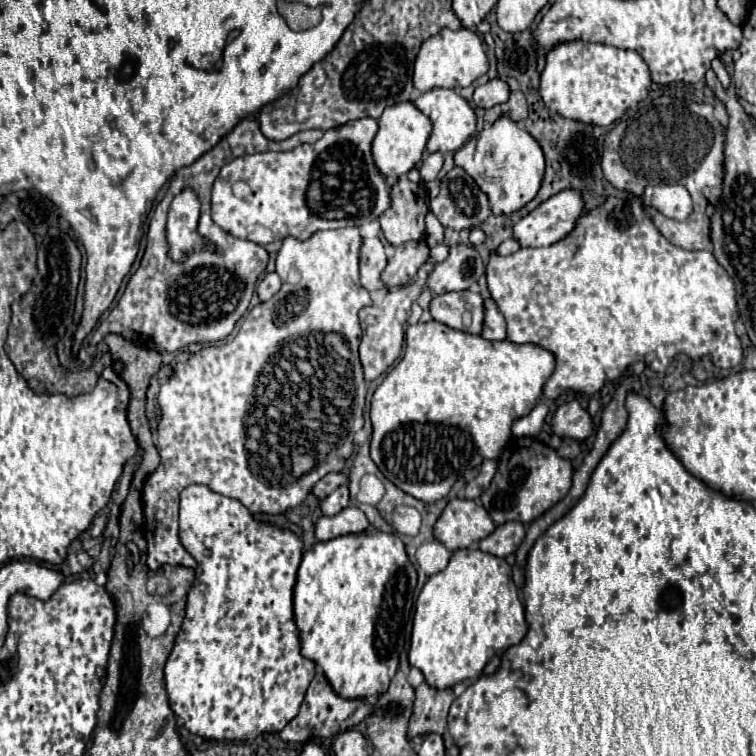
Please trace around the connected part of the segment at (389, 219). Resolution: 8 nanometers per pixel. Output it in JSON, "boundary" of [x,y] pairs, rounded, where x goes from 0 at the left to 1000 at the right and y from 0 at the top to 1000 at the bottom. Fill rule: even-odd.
{"boundary":[[[530,234],[517,247],[517,274],[501,287],[509,316],[517,324],[538,319],[554,319],[562,311],[562,271],[552,263],[565,263],[557,245],[546,245],[538,234]]]}

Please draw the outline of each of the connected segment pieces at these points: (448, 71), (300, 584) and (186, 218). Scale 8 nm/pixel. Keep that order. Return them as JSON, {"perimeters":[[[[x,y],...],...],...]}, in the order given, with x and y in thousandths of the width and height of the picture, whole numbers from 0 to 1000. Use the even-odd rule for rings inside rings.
{"perimeters":[[[[583,38],[578,46],[567,49],[549,78],[549,94],[546,94],[546,112],[552,120],[562,123],[573,115],[591,115],[591,118],[612,118],[623,112],[631,102],[642,99],[647,91],[644,73],[639,67],[639,54],[634,46],[623,38]]],[[[480,702],[451,708],[417,718],[401,734],[388,784],[390,824],[398,835],[398,864],[427,885],[443,917],[459,925],[480,925],[512,914],[528,880],[528,864],[544,837],[549,774],[552,755],[538,737],[536,718],[522,705]]],[[[253,250],[237,255],[224,276],[221,287],[221,319],[224,335],[231,345],[239,345],[247,332],[266,329],[271,319],[258,308],[258,298],[263,290],[263,263]]]]}

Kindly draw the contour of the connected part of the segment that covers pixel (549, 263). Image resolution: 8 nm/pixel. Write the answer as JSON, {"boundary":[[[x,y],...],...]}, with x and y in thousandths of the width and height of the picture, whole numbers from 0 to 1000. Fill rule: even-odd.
{"boundary":[[[903,245],[866,247],[856,247],[848,263],[806,261],[800,271],[771,282],[763,300],[747,316],[726,327],[694,327],[676,337],[649,337],[644,348],[644,377],[671,425],[671,448],[684,456],[702,454],[734,470],[734,491],[721,507],[718,522],[734,528],[747,515],[784,522],[795,517],[800,507],[816,504],[832,483],[853,478],[866,491],[880,491],[888,475],[901,464],[914,475],[940,470],[943,480],[956,488],[967,488],[980,478],[980,454],[970,433],[975,414],[970,369],[946,345],[940,332],[906,332],[880,321],[869,300],[861,300],[851,274],[888,276],[888,266],[914,269],[914,258]],[[716,380],[721,382],[721,396],[716,401],[718,414],[710,417],[700,411],[700,401],[708,393],[705,385]]]}

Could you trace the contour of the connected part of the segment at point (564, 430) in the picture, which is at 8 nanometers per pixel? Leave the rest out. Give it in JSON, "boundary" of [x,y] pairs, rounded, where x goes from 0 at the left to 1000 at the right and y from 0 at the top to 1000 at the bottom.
{"boundary":[[[763,530],[742,536],[729,554],[729,567],[742,581],[774,583],[784,570],[784,557],[774,541]]]}

